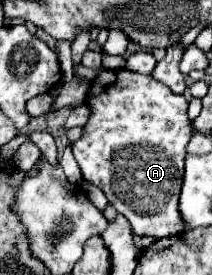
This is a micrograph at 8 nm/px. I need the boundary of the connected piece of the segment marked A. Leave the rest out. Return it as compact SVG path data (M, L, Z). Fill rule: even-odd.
M119 68L105 70L91 82L85 104L89 106L91 116L83 126L81 138L71 146L83 178L95 186L101 186L109 204L129 220L133 234L167 238L185 232L177 210L183 182L183 160L187 154L185 148L191 138L191 122L187 118L189 102L185 96L173 94L163 82L157 82L151 76Z

